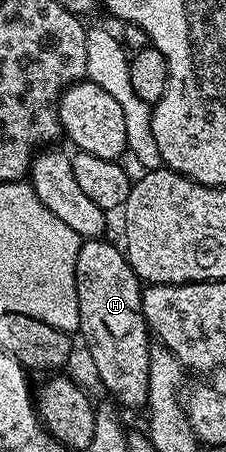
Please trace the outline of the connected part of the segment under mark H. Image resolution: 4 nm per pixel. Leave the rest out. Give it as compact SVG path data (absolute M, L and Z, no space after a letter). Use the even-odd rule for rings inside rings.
M105 237L87 239L79 249L75 265L79 336L89 350L98 381L109 390L108 398L122 408L144 408L149 401L151 332L141 308L143 283L131 269L124 250L107 240Z

